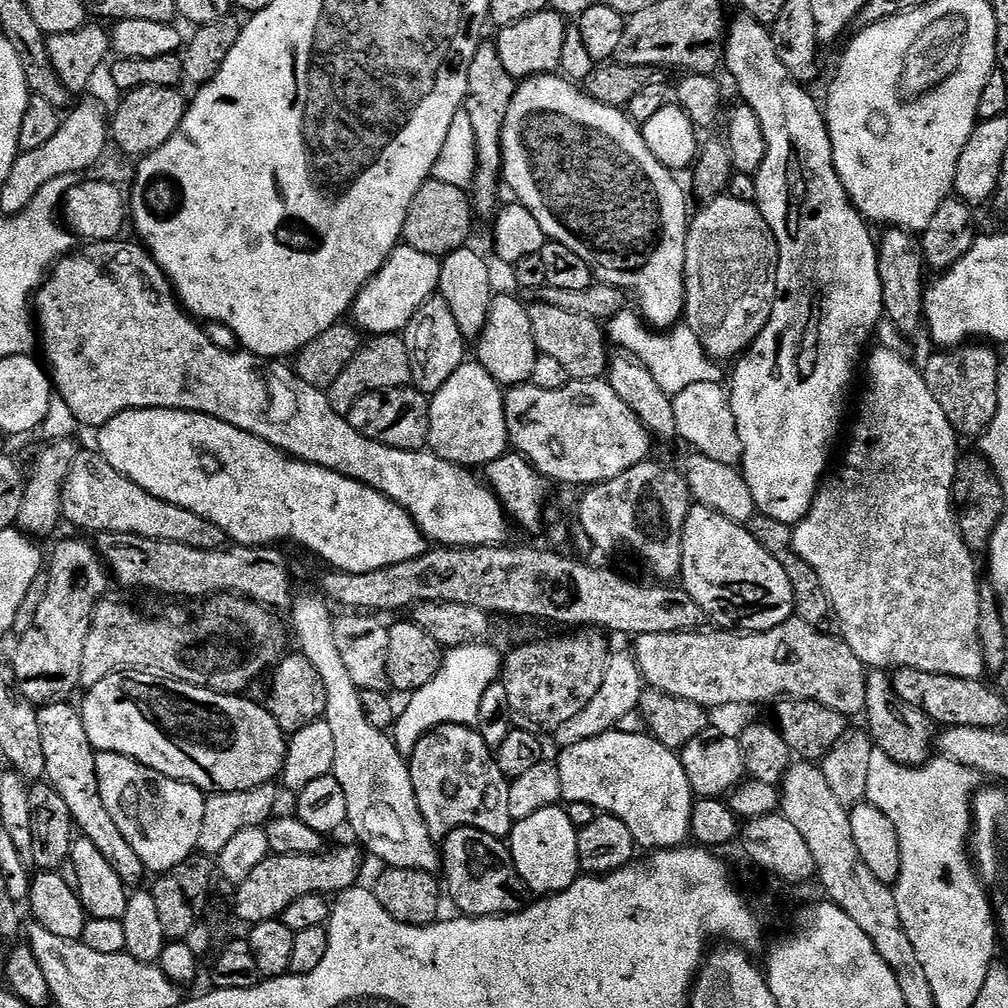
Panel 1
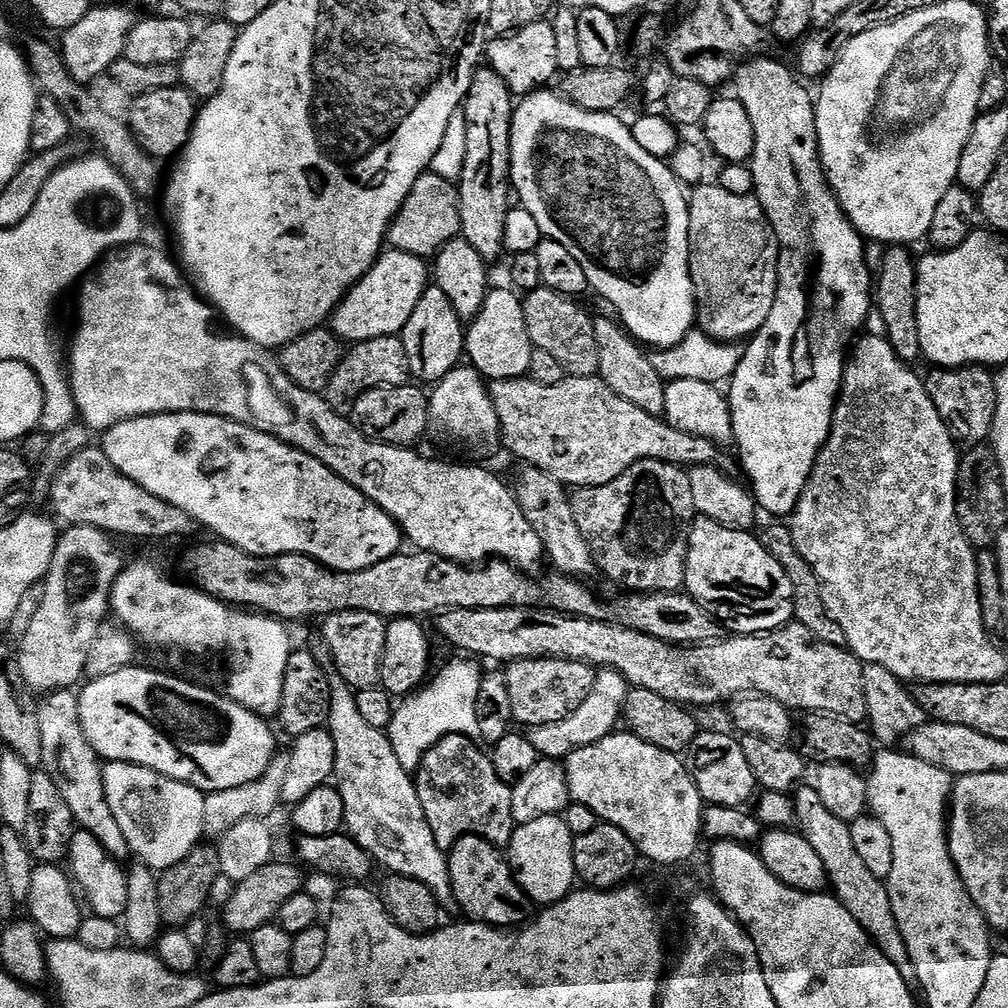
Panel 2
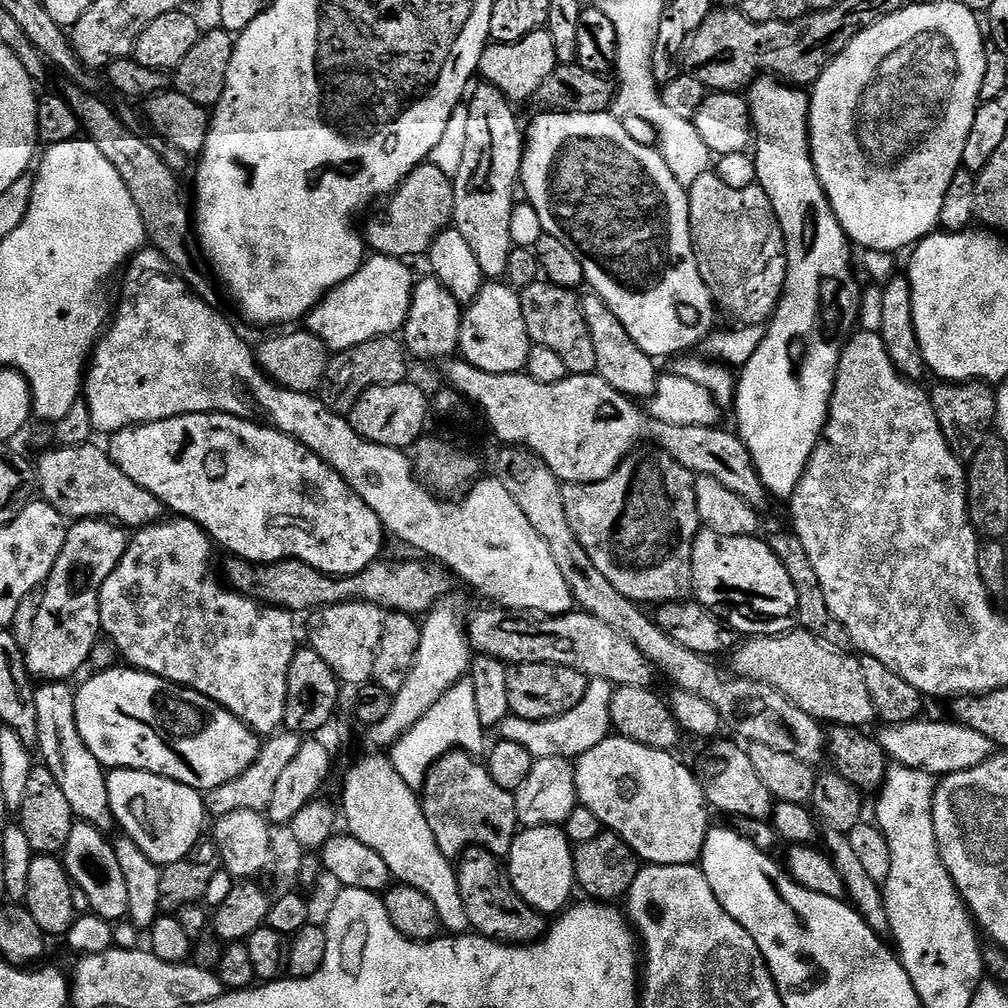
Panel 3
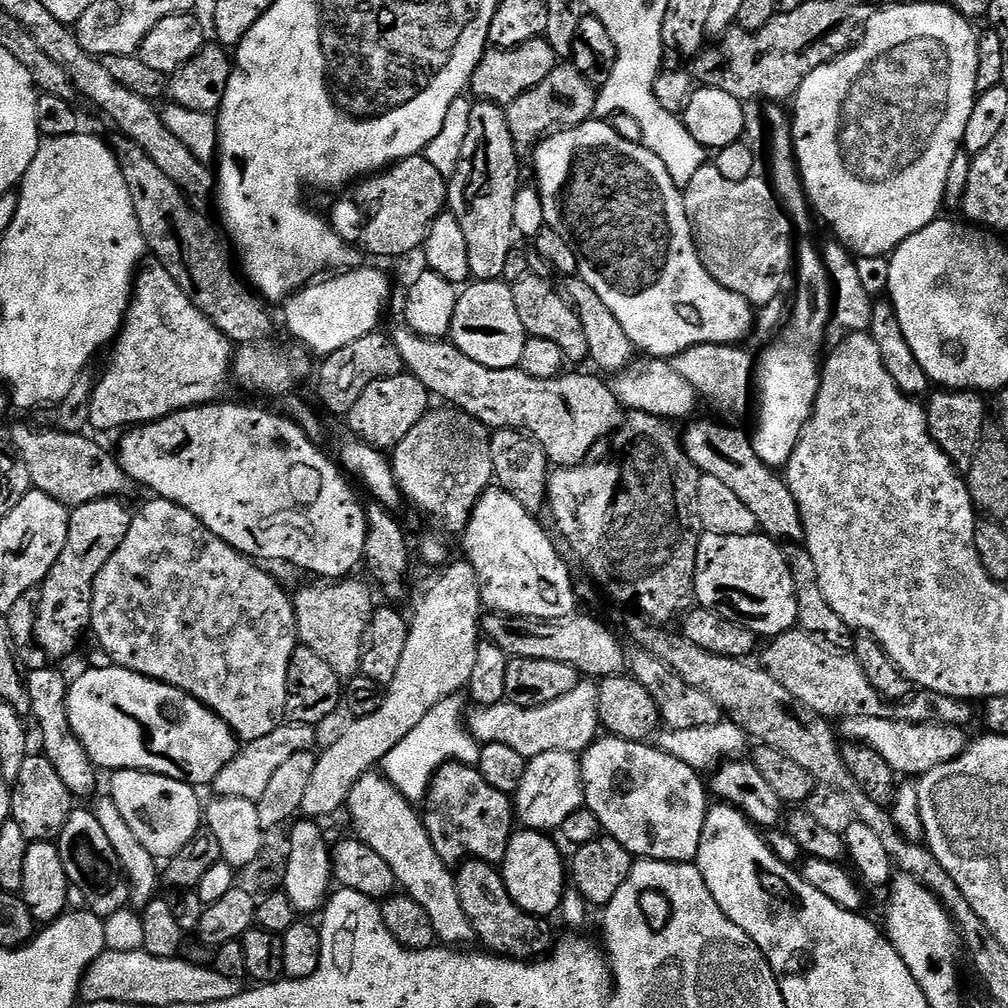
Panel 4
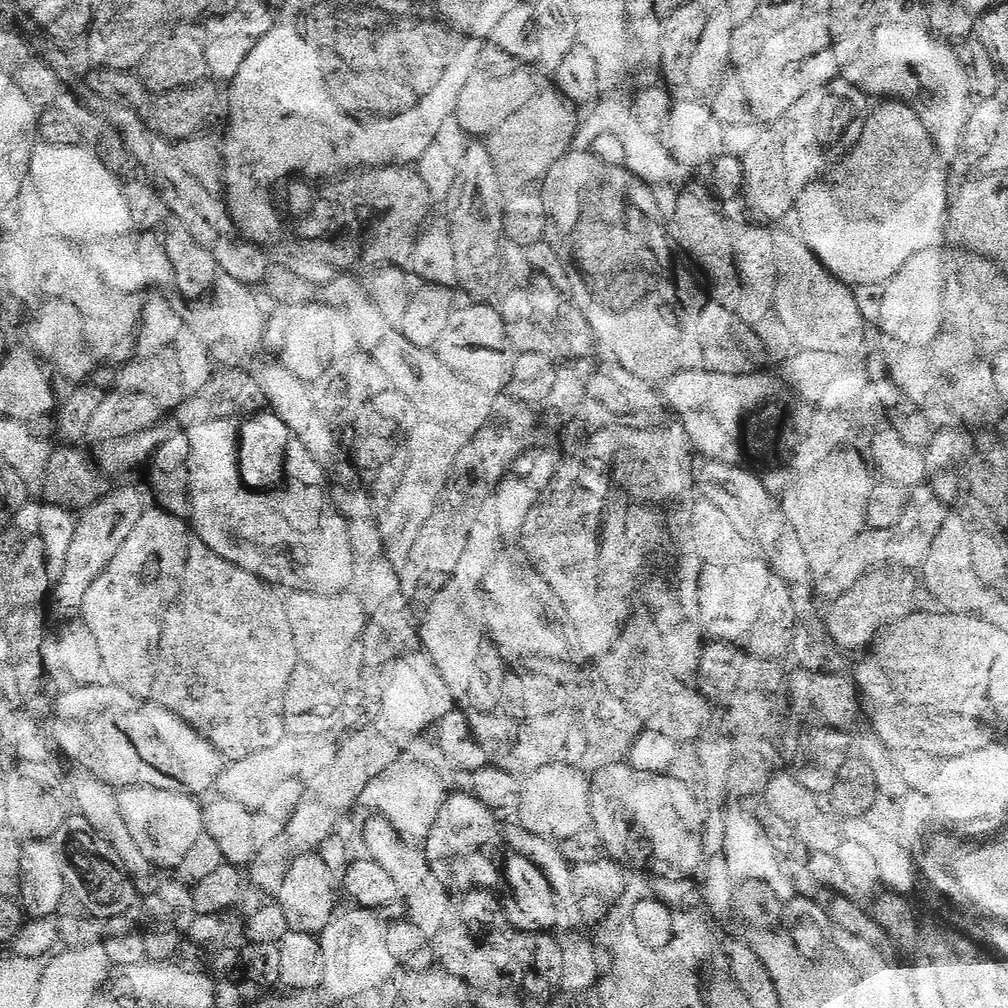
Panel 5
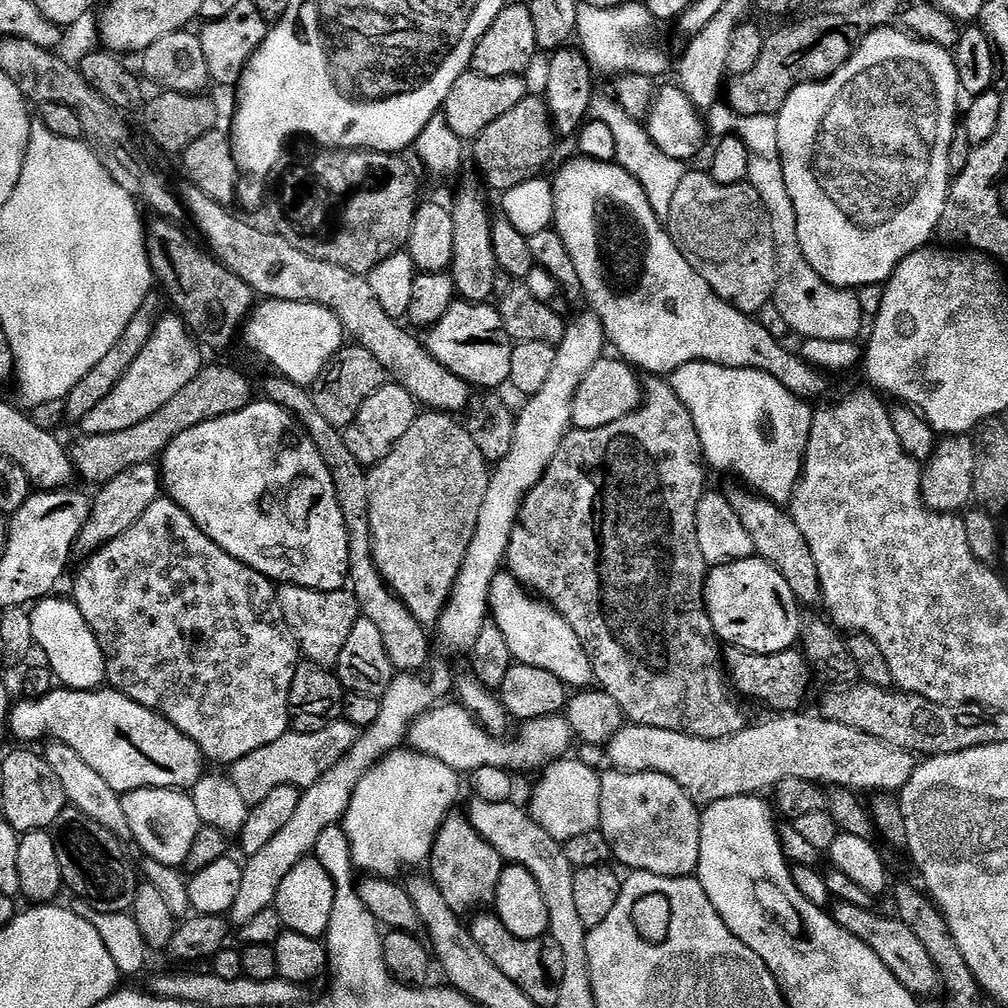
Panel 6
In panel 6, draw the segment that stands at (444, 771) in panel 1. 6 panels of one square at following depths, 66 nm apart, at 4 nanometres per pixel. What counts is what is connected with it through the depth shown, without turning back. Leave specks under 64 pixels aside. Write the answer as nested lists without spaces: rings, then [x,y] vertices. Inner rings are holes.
[[[456,815],[446,817],[432,844],[430,879],[438,886],[442,898],[446,898],[446,906],[464,918],[495,905],[498,878],[506,861],[490,842],[486,842],[486,838],[482,838],[482,834],[478,834],[478,830],[474,830],[467,815]]]

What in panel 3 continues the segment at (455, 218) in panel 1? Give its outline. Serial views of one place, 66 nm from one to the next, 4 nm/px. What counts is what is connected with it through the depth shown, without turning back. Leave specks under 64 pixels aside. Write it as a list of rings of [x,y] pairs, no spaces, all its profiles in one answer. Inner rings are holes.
[[[431,162],[418,165],[401,182],[394,195],[387,201],[384,212],[380,212],[368,224],[366,240],[377,253],[397,258],[423,257],[438,234],[445,232],[453,223],[454,190],[453,177],[442,174]]]

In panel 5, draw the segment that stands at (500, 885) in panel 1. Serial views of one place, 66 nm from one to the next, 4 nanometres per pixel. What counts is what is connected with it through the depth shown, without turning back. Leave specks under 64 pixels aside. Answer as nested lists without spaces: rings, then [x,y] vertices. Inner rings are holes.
[[[475,888],[469,892],[463,893],[459,897],[458,903],[460,913],[474,938],[490,954],[494,966],[499,970],[501,977],[513,980],[516,984],[521,984],[532,996],[548,996],[553,991],[559,989],[562,982],[562,946],[558,946],[555,935],[548,932],[527,932],[518,930],[510,922],[505,905],[496,897],[497,893],[490,888]]]

